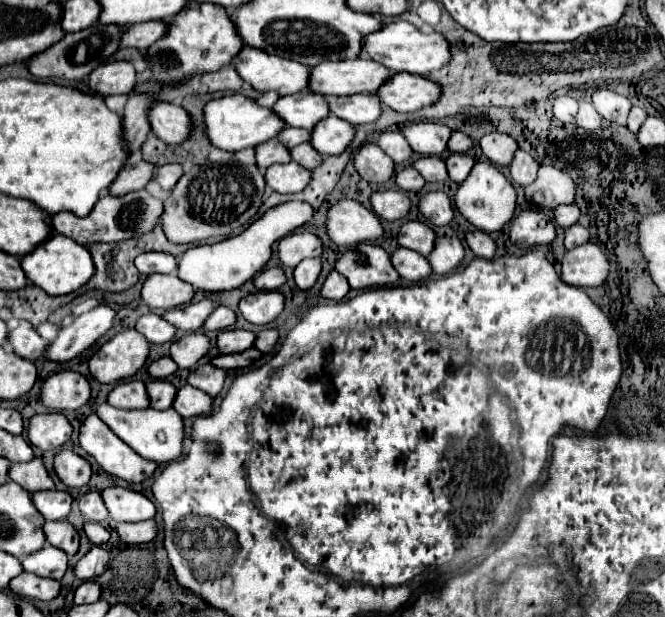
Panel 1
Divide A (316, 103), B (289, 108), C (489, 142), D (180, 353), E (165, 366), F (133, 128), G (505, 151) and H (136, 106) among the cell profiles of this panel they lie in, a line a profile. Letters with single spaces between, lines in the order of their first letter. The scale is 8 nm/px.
A B
C G
D
E
F H

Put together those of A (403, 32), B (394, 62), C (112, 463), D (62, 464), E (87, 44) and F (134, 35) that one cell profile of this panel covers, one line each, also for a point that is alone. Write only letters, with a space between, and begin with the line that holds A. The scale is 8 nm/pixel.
A B
C
D
E
F

